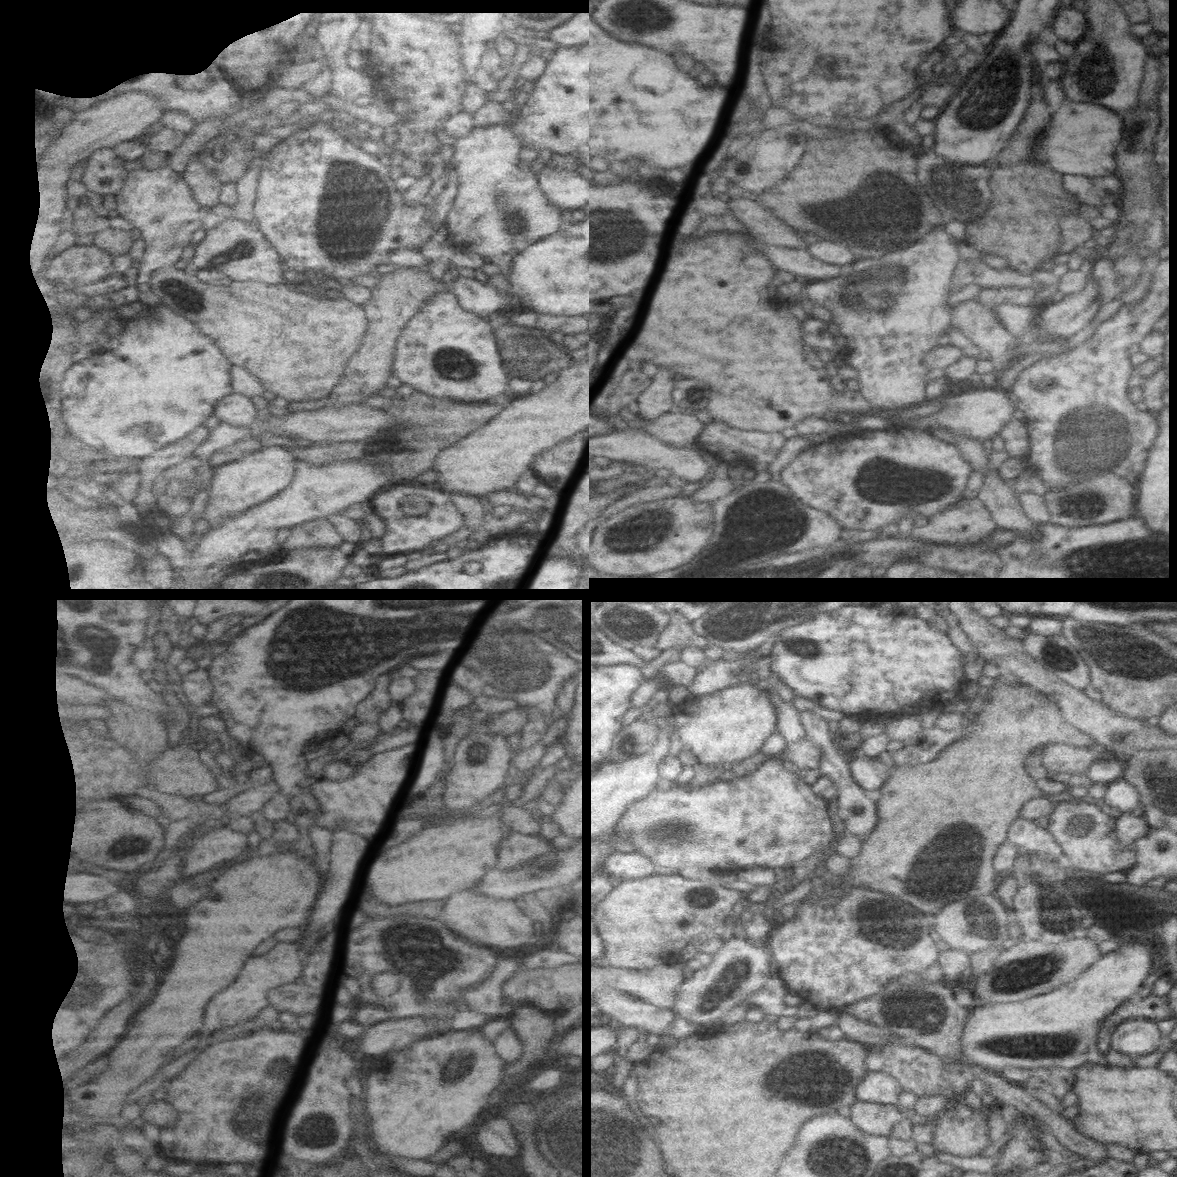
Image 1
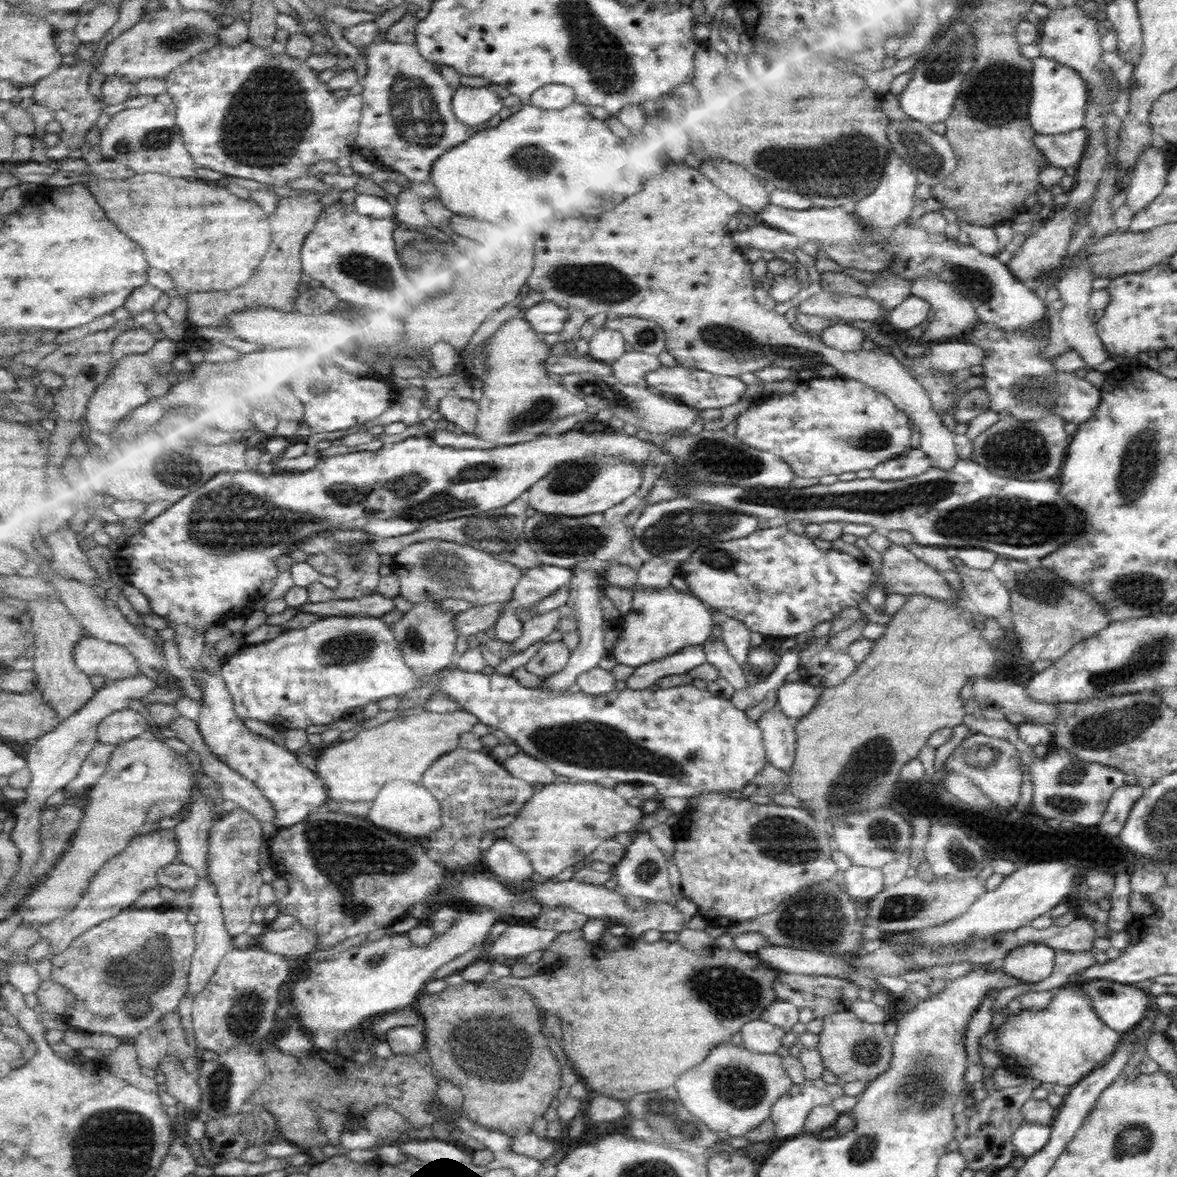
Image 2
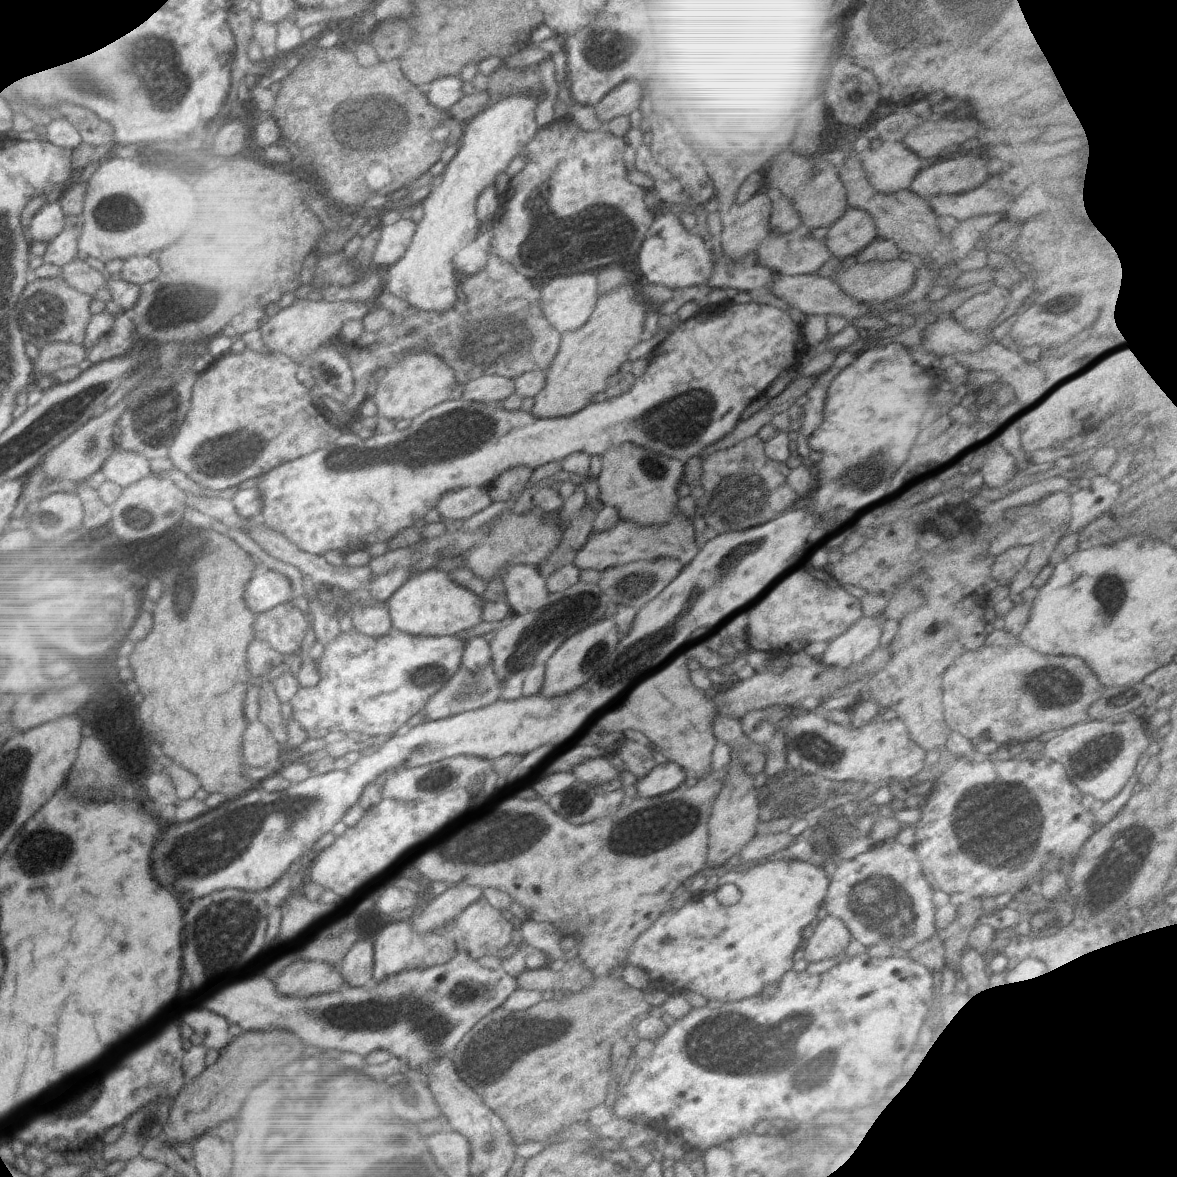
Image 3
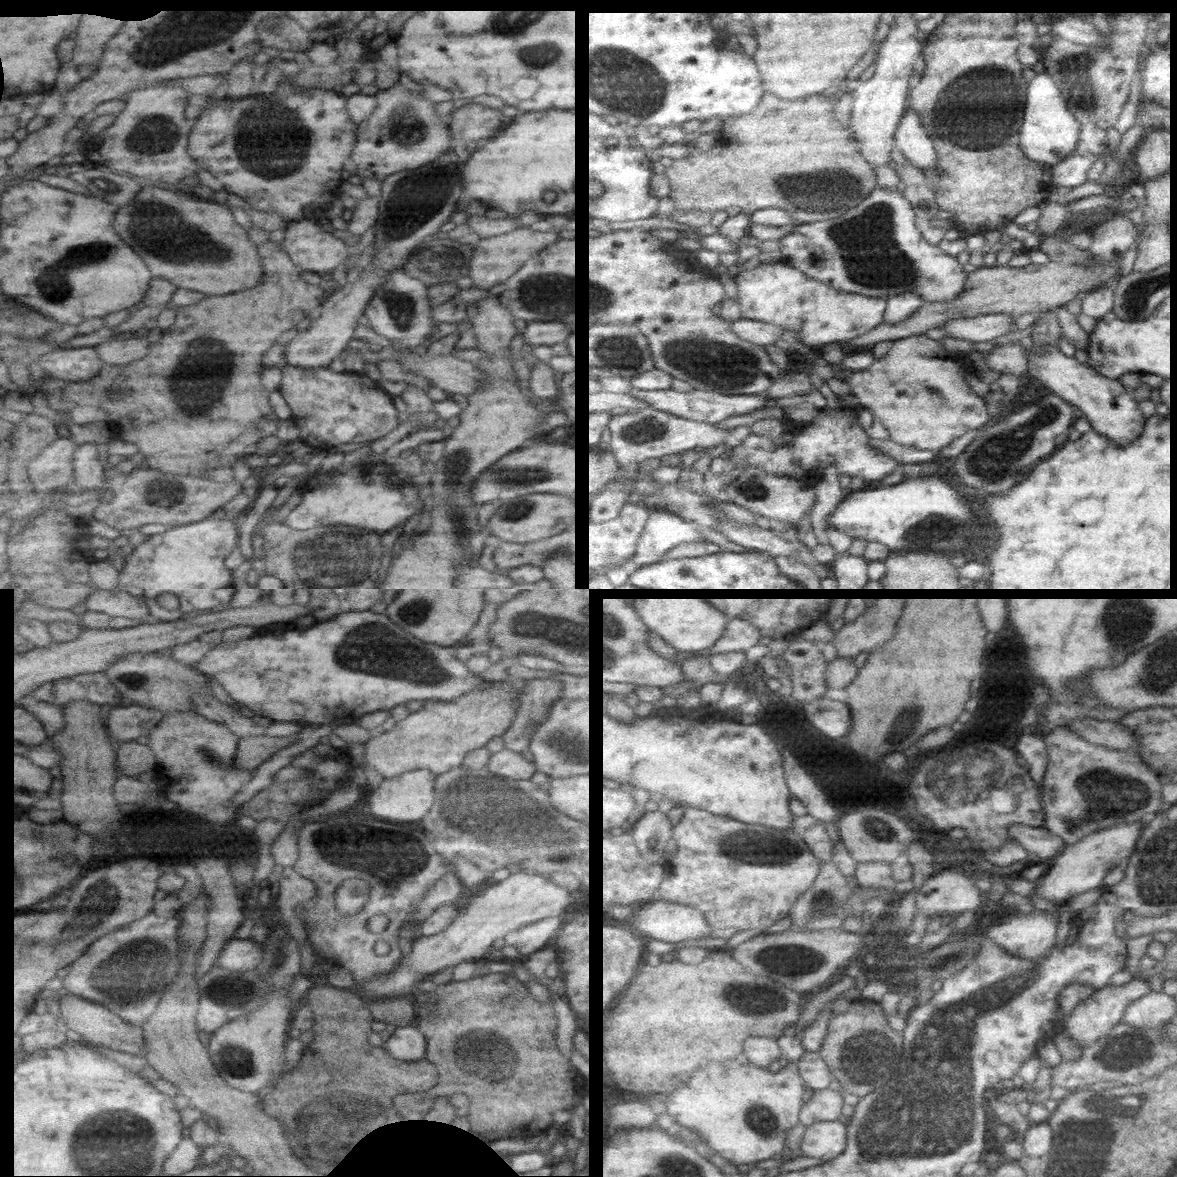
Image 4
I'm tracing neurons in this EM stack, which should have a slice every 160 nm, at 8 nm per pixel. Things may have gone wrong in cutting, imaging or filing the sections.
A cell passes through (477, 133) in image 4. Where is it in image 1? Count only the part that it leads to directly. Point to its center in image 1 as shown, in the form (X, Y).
(566, 189)

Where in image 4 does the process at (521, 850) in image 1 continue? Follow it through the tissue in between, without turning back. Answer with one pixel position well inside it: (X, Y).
(498, 822)

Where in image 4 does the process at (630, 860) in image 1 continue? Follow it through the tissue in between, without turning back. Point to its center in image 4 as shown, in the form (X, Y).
(509, 764)

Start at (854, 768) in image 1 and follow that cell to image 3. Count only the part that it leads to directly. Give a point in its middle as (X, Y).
(266, 589)

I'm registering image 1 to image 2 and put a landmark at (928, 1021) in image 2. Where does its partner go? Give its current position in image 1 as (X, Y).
(1033, 1093)

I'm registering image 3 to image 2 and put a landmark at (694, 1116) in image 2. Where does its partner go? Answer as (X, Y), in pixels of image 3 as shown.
(154, 169)

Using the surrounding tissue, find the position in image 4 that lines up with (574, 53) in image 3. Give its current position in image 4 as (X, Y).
(278, 1012)

